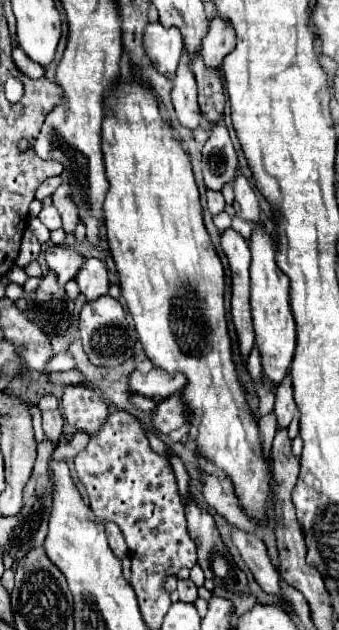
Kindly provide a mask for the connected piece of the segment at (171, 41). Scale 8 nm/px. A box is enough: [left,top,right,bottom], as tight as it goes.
[143,22,183,74]

